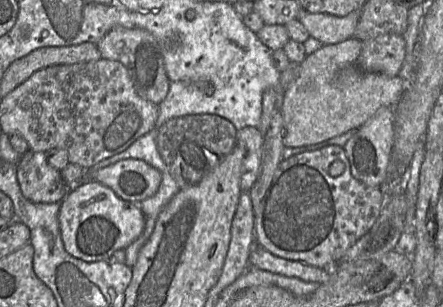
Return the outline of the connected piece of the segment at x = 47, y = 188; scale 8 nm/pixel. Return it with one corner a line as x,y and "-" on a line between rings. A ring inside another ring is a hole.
27,151
16,165
16,176
24,197
34,203
61,202
70,191
61,177
61,171
48,164
45,152

